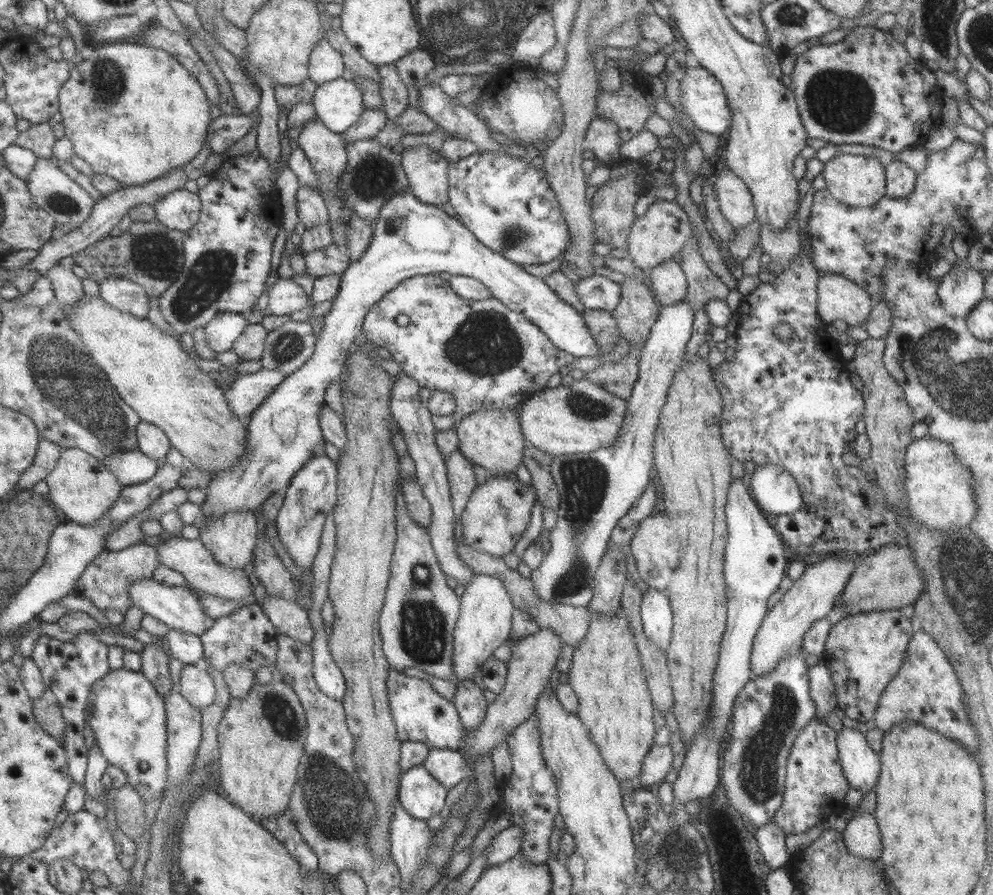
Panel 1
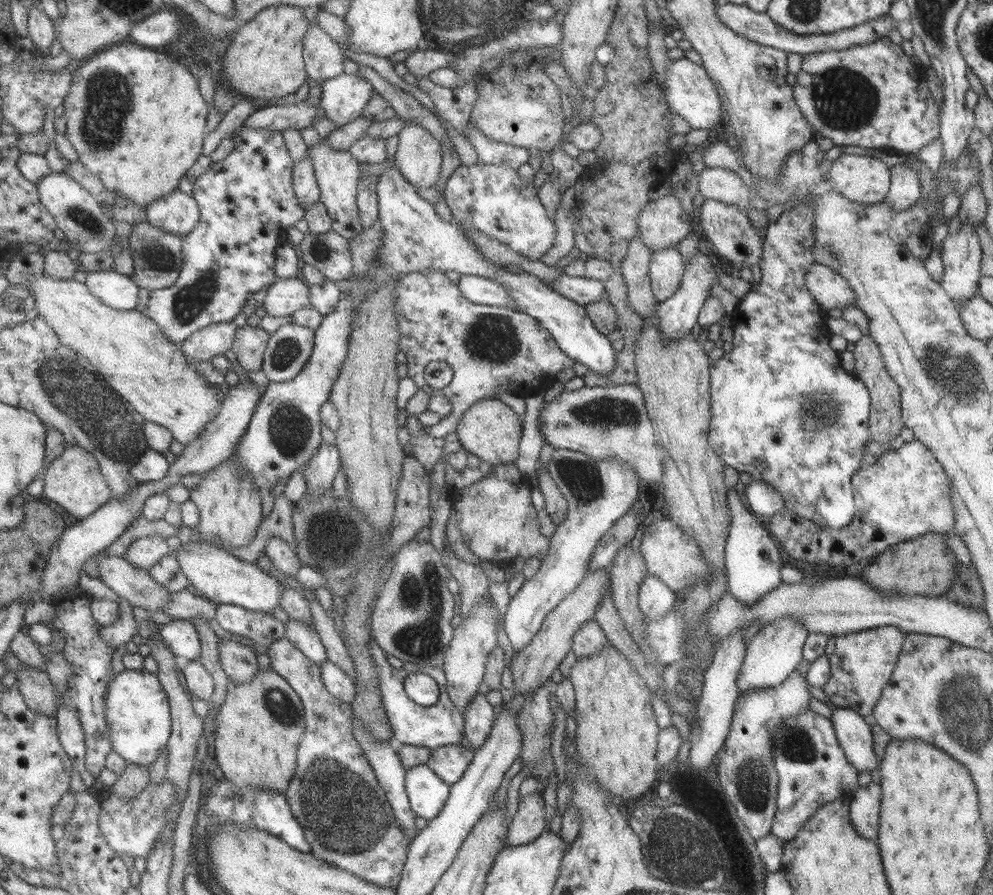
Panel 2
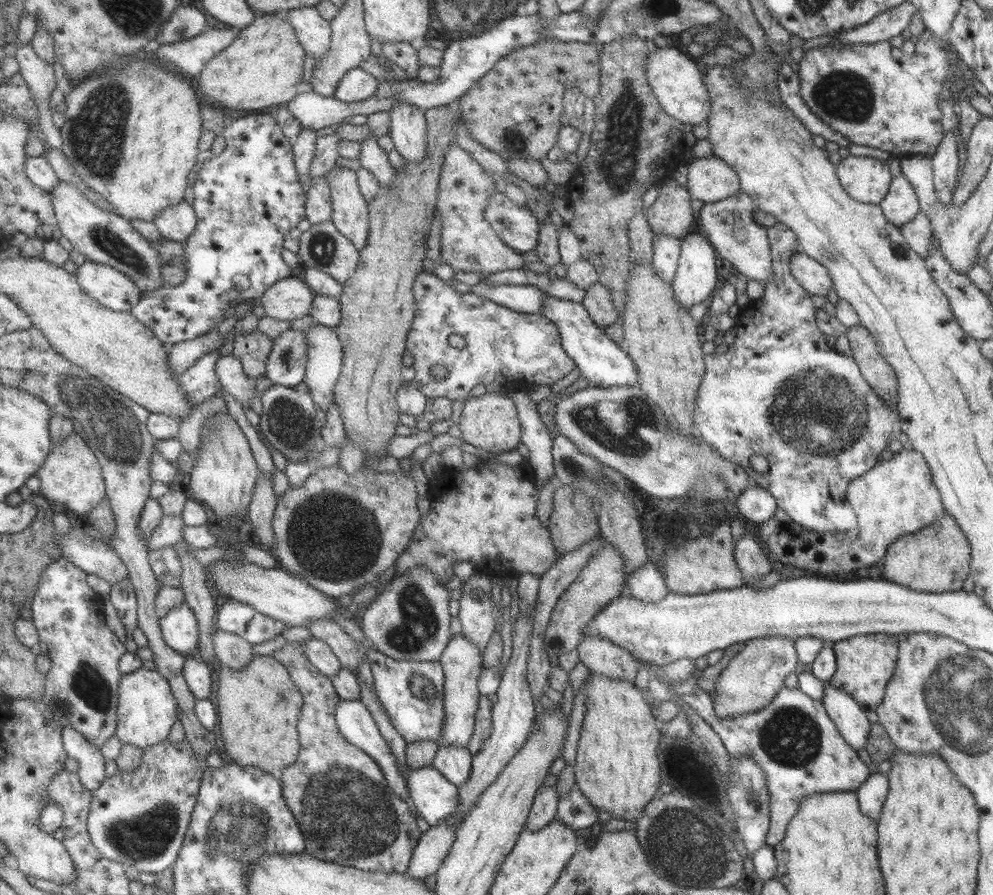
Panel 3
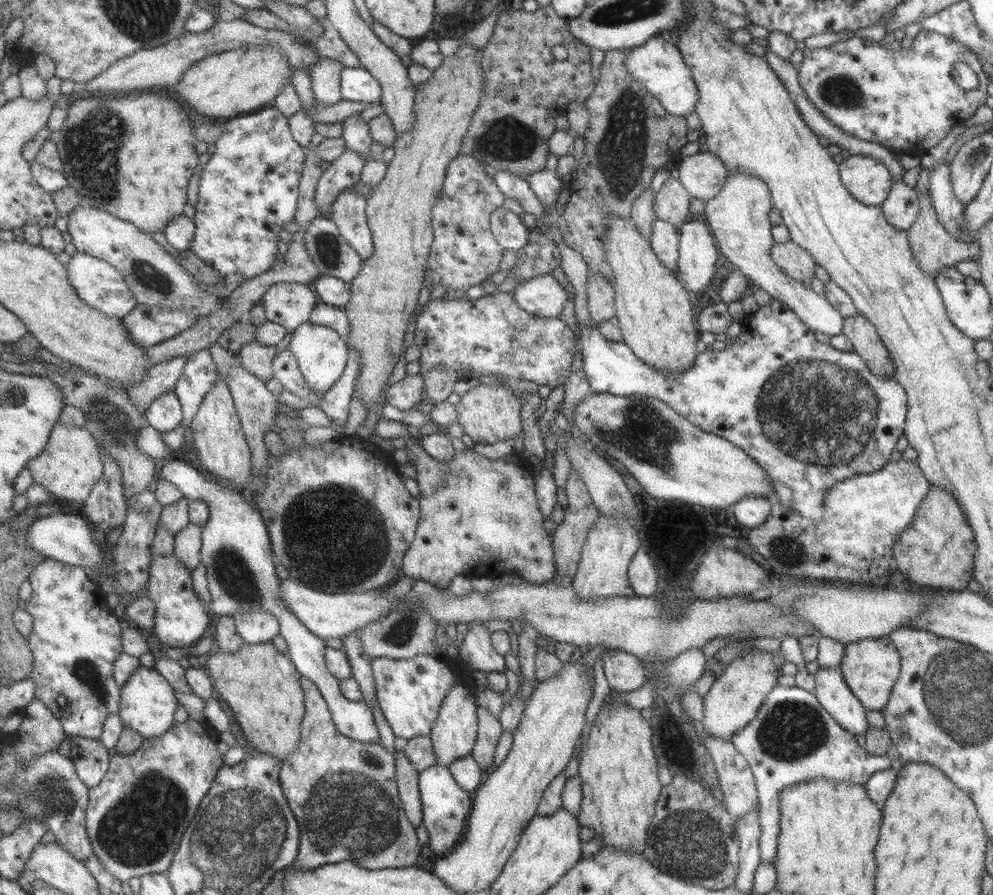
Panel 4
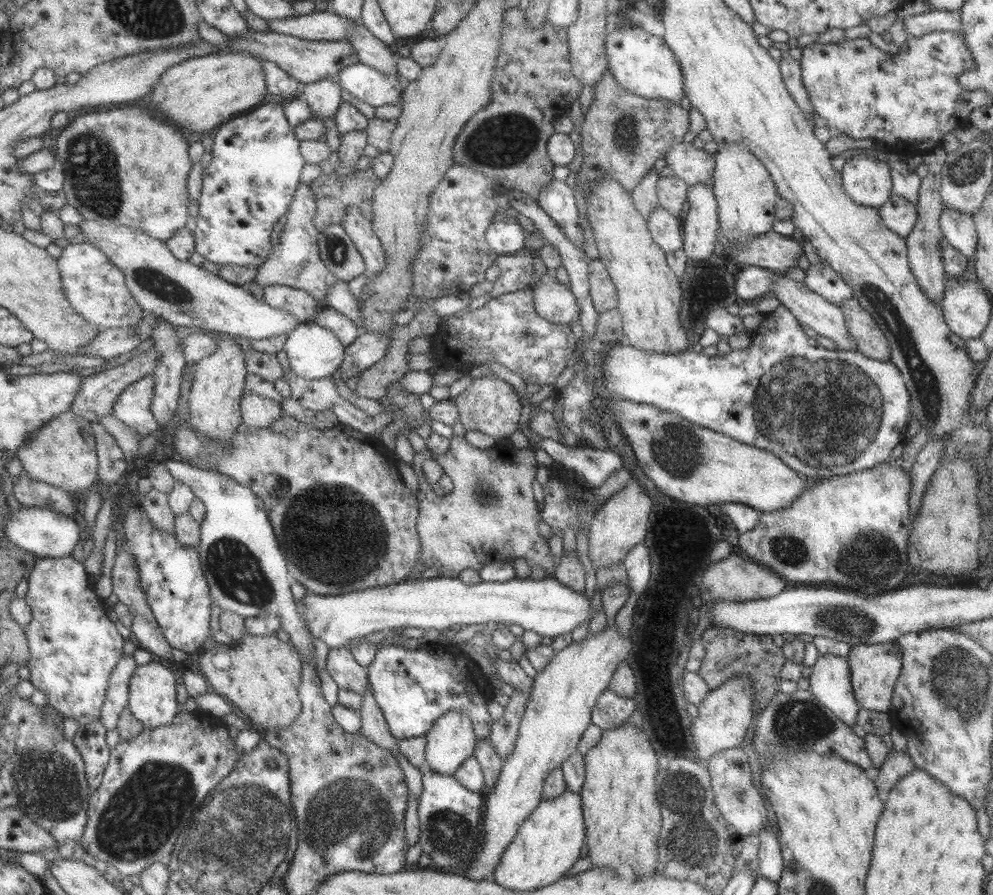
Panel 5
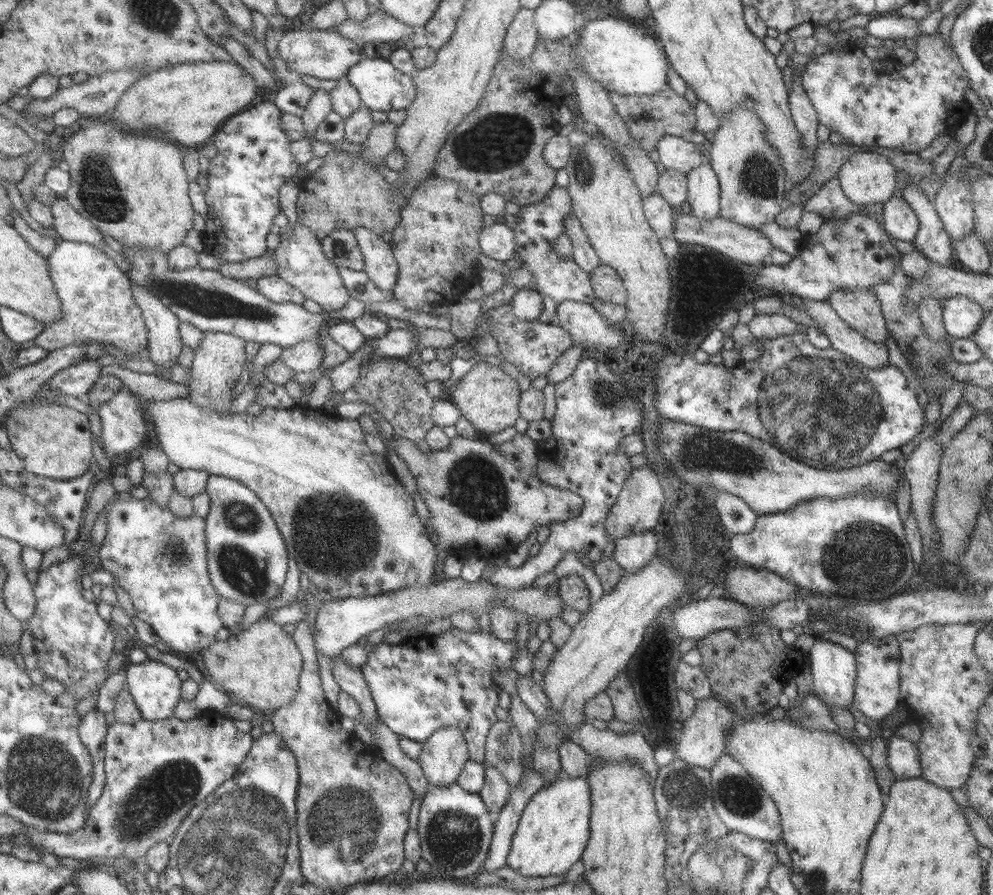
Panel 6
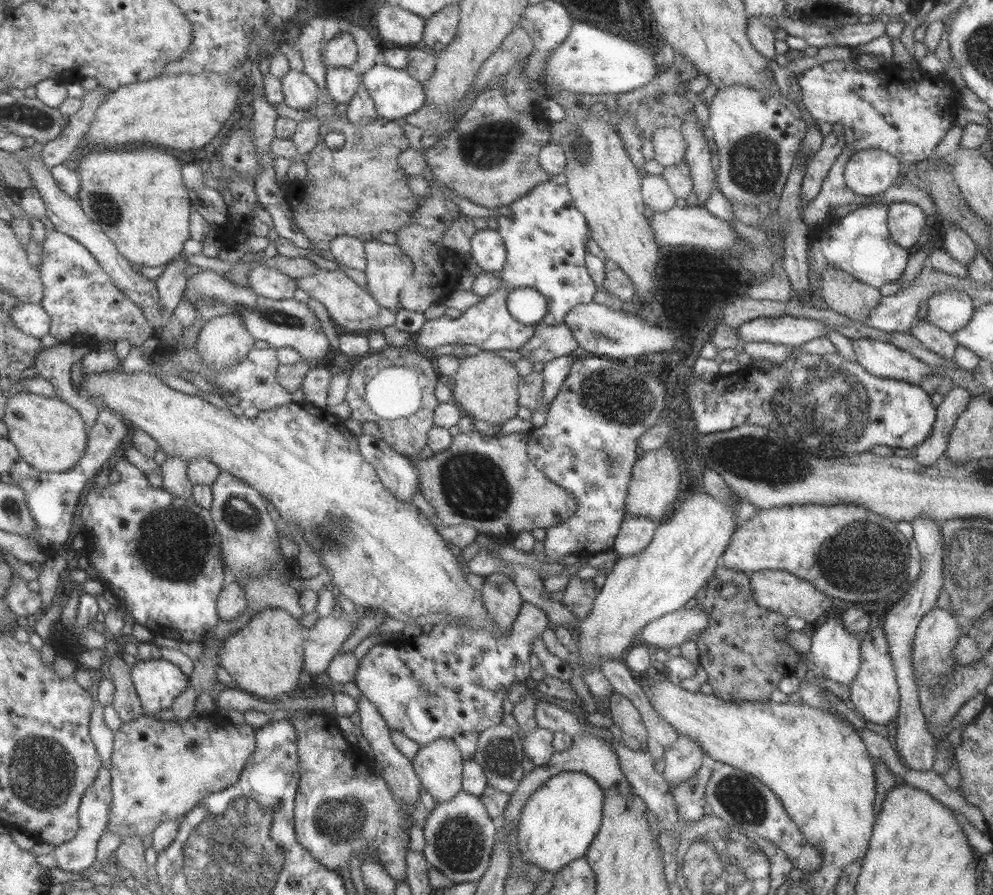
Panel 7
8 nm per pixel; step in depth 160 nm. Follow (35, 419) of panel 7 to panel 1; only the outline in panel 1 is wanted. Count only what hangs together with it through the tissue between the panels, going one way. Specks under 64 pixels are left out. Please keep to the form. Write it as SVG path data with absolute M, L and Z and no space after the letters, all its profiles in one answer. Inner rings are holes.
M75 447L65 448L57 467L49 474L46 483L49 486L49 496L52 504L60 508L69 521L85 526L97 524L103 520L114 502L120 496L121 483L116 476L96 456Z

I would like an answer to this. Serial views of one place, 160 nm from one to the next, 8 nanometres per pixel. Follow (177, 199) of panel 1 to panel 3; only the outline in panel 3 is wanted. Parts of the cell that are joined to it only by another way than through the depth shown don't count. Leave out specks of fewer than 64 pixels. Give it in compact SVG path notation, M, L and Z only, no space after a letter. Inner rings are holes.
M181 200L177 204L166 206L160 210L151 221L161 237L175 242L183 242L193 232L196 216L194 208Z

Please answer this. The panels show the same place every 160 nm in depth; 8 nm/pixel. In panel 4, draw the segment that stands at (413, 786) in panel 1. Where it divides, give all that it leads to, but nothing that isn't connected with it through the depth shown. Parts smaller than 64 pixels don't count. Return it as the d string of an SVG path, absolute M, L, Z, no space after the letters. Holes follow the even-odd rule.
M433 765L418 772L418 789L421 805L421 824L429 836L429 849L435 855L449 854L463 840L467 830L467 818L471 807L472 794L457 786L453 775L445 765Z

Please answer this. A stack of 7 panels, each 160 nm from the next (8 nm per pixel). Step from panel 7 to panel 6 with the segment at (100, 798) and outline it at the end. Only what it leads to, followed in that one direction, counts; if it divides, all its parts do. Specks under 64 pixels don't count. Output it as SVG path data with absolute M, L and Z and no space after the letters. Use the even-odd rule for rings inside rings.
M94 708L89 711L80 724L80 737L88 746L94 760L94 779L90 786L88 810L90 811L104 794L106 775L106 740L110 729L106 713Z

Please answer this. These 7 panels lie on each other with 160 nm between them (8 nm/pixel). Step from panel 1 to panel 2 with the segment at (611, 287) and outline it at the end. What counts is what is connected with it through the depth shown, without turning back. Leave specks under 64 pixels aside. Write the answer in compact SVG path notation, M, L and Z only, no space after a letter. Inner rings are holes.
M563 273L561 276L554 278L552 282L544 283L549 285L555 292L561 294L561 296L565 296L565 298L581 306L608 296L602 280L568 276Z

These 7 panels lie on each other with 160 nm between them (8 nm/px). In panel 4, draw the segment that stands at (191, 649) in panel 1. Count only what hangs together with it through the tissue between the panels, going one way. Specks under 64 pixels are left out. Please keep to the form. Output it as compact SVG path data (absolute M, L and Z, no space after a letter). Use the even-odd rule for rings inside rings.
M173 554L171 556L151 555L151 558L149 587L145 596L149 597L155 605L152 632L164 648L192 649L197 640L204 636L205 628L207 628L209 620L207 607L193 591L190 572Z

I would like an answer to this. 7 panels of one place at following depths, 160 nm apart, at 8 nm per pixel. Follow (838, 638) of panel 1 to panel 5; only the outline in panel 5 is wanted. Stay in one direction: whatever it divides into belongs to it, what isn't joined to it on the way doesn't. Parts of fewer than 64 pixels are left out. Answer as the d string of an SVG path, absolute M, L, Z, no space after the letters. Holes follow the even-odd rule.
M895 641L853 644L850 645L849 654L845 659L849 665L852 691L860 708L887 713L892 703L890 700L893 687L902 665L900 646Z

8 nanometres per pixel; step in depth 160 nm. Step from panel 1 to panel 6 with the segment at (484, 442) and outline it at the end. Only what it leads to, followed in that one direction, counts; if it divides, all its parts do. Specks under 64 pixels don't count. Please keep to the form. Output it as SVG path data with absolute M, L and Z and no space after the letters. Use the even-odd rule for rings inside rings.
M477 360L454 386L451 402L459 410L459 415L478 432L493 435L515 424L515 420L520 417L518 412L520 391L517 382L503 373L499 366L489 366Z

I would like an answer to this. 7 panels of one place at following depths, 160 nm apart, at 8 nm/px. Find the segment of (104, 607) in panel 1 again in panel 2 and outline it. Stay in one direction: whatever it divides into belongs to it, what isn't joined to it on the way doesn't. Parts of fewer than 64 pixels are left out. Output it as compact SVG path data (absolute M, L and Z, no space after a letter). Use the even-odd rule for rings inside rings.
M152 534L134 540L128 547L125 547L122 557L139 569L148 570L161 557L169 554L171 554L171 550L167 547L165 538L158 534Z

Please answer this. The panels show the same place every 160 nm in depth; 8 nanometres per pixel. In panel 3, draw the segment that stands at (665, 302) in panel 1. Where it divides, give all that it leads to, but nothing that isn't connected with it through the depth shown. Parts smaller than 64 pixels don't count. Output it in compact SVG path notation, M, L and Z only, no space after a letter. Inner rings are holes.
M673 236L654 237L652 244L652 271L667 284L671 284L674 279L678 258L680 255L681 239Z

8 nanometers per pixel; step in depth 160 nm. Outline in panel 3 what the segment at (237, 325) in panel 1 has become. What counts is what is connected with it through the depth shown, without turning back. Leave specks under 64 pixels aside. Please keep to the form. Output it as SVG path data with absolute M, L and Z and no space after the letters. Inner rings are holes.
M214 328L192 340L168 346L169 372L178 377L195 364L195 361L199 360L203 354L221 350L223 343L224 338L221 338L217 329Z

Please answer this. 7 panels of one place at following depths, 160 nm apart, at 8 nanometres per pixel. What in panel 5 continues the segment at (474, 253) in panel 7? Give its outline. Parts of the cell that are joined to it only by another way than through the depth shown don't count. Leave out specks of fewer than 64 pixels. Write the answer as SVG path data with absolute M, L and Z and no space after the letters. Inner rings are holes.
M497 212L487 225L484 237L489 248L497 255L510 255L523 248L523 233L516 217Z

